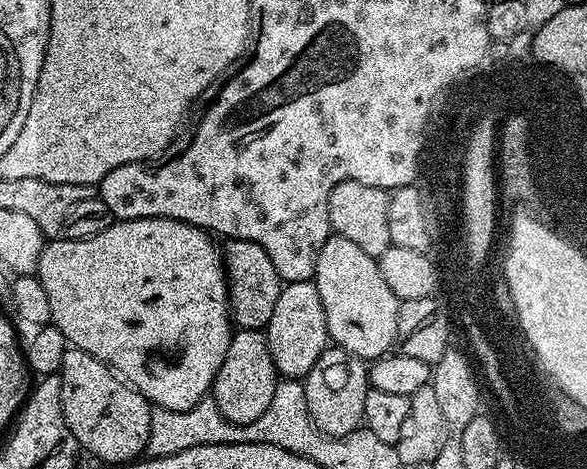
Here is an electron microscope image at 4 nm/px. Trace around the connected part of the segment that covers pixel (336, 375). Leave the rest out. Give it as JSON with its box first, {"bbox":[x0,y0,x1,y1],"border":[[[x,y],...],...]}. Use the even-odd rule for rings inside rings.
{"bbox":[302,345,369,439],"border":[[[331,345],[317,357],[317,365],[309,369],[302,380],[303,392],[311,419],[318,431],[342,439],[344,435],[360,430],[365,413],[365,397],[369,390],[369,367],[356,355]]]}

